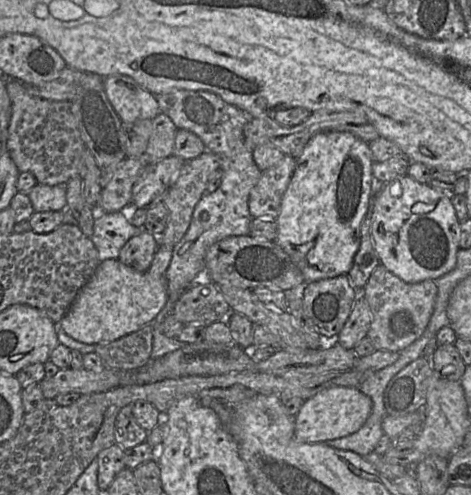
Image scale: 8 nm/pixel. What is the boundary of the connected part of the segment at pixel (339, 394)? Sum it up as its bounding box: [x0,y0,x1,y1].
[294,386,372,443]

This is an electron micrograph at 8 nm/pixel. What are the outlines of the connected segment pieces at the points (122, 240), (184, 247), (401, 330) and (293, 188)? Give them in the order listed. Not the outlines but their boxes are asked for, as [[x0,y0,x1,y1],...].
[[91,204,145,262],[148,90,262,360],[358,263,438,352],[275,132,378,283]]

